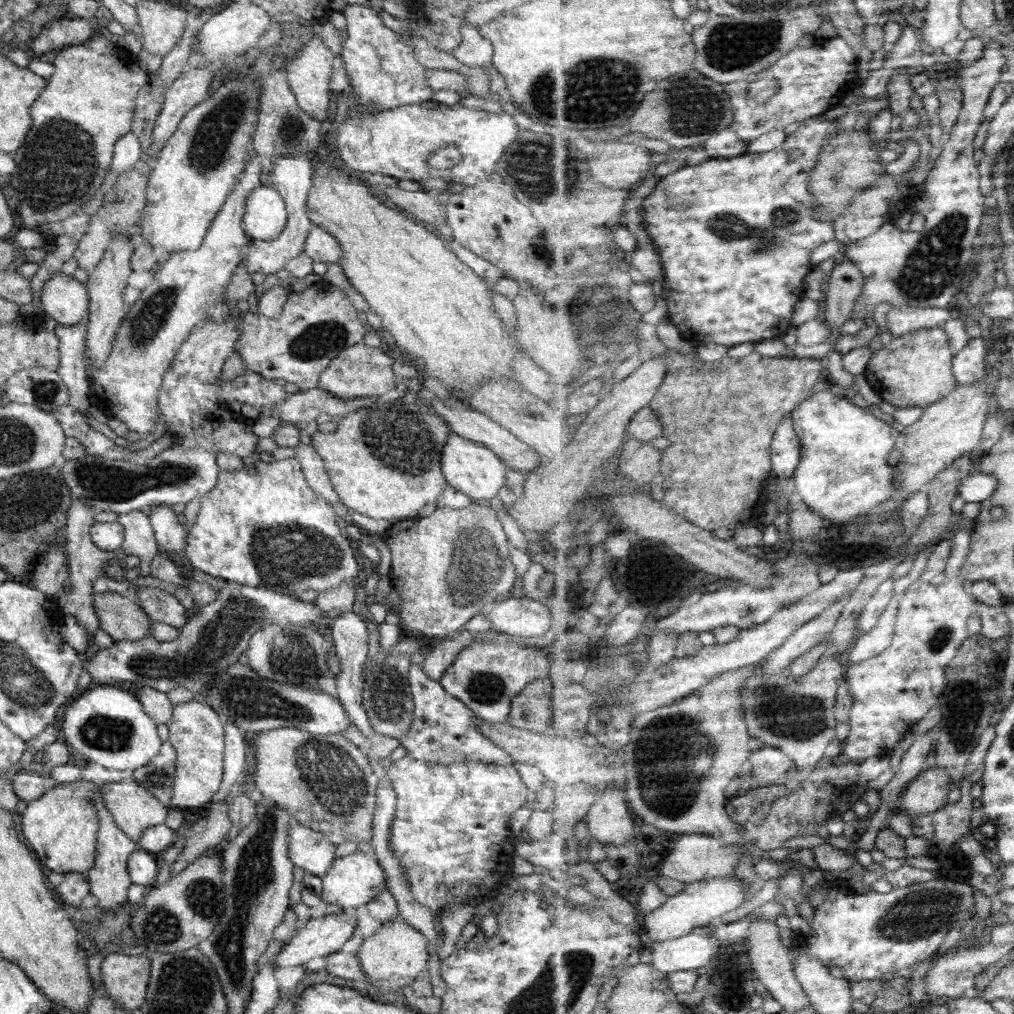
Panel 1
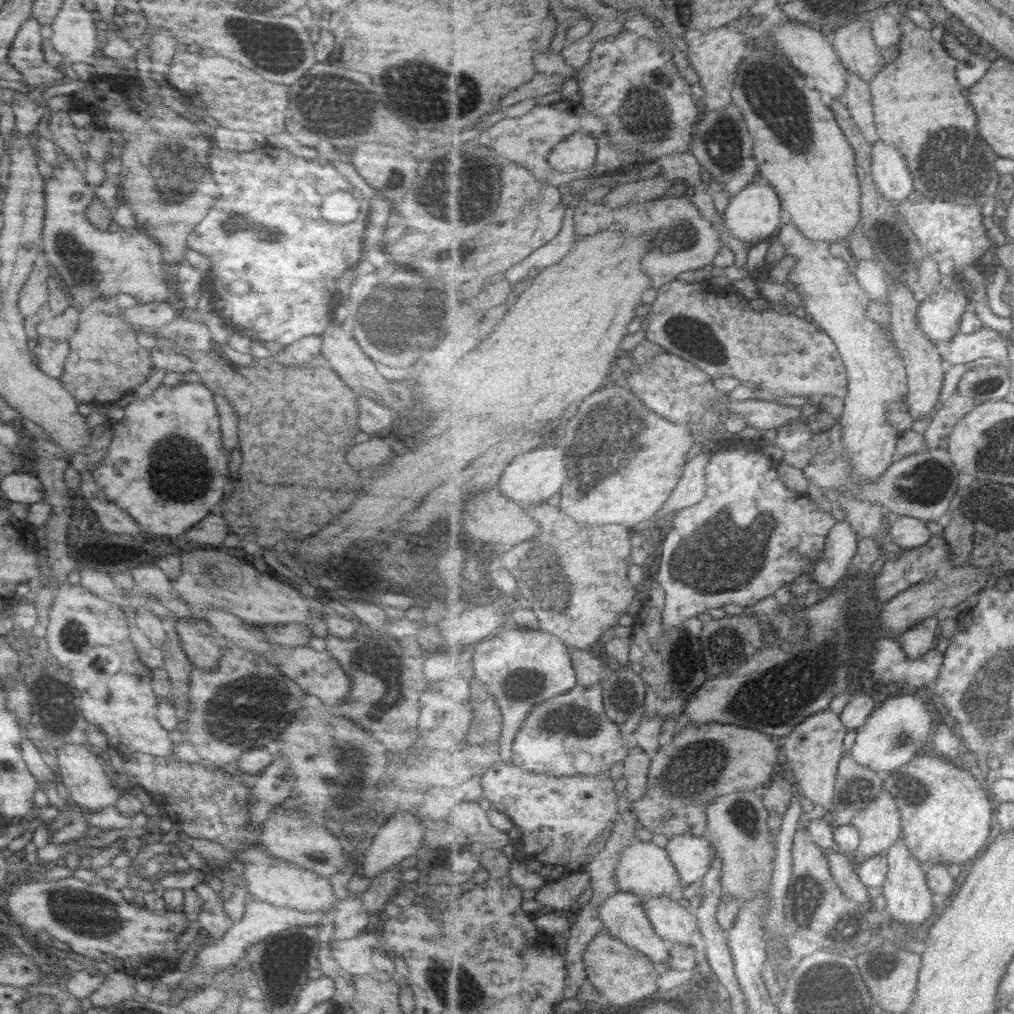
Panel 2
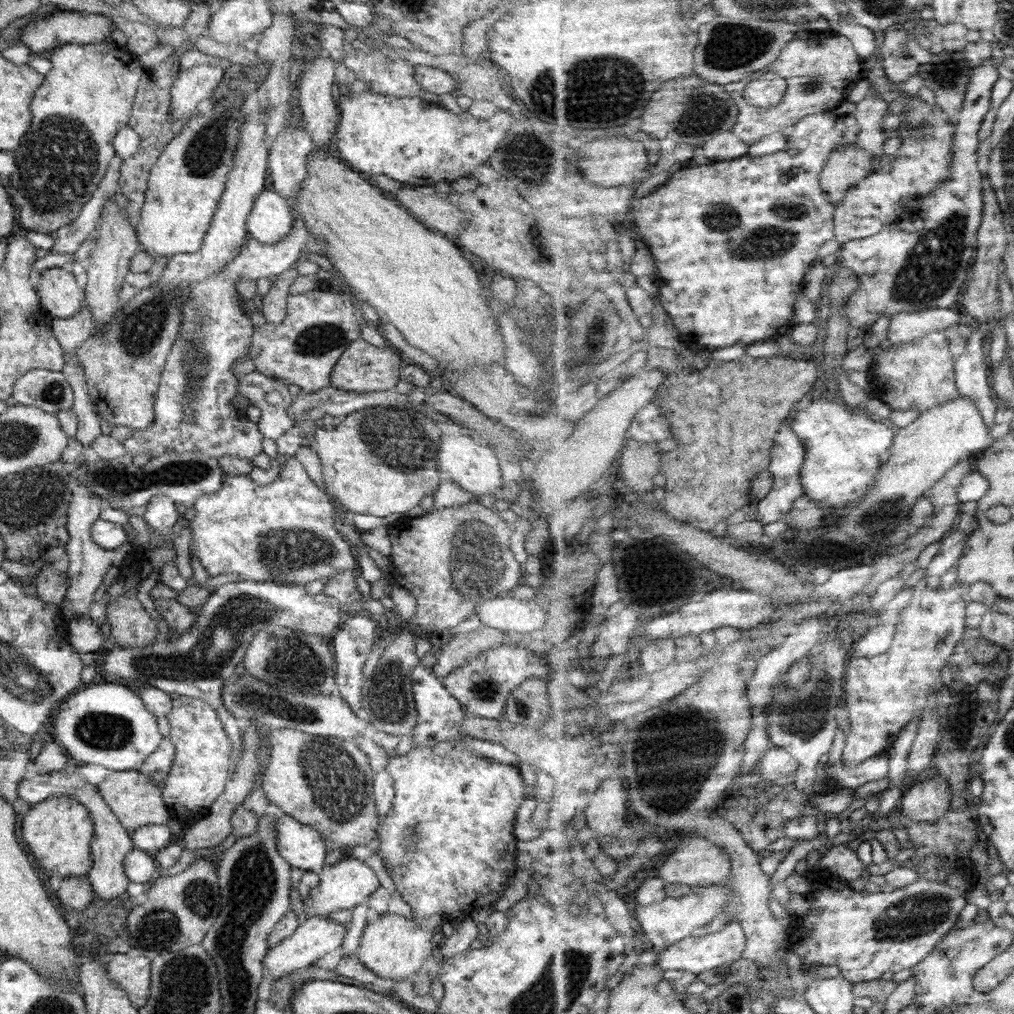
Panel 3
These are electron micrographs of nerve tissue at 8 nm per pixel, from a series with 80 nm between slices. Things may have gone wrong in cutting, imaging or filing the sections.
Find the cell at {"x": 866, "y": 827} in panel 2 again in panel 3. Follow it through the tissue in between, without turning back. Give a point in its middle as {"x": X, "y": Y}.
{"x": 130, "y": 796}

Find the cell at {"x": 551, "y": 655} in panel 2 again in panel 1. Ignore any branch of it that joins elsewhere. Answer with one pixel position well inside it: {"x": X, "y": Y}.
{"x": 486, "y": 675}

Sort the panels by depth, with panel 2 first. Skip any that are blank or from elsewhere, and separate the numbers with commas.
2, 1, 3

